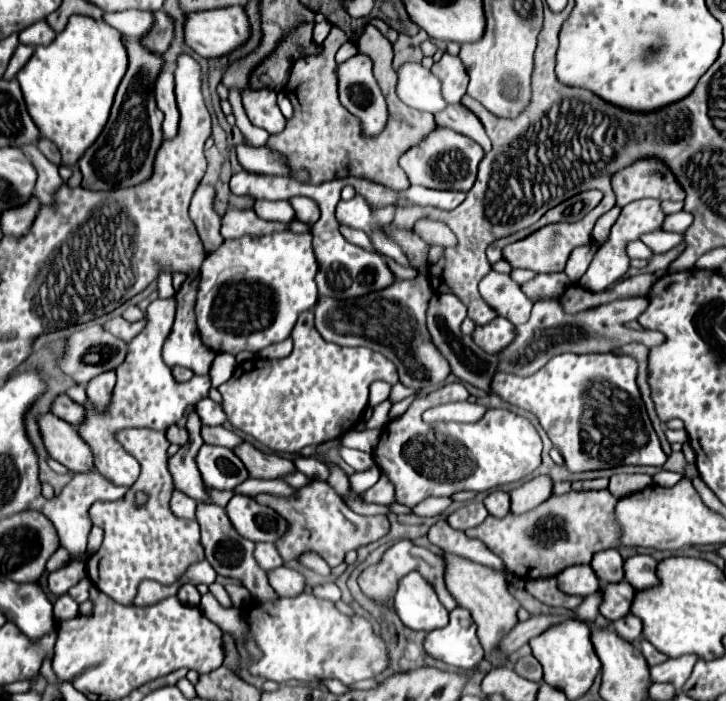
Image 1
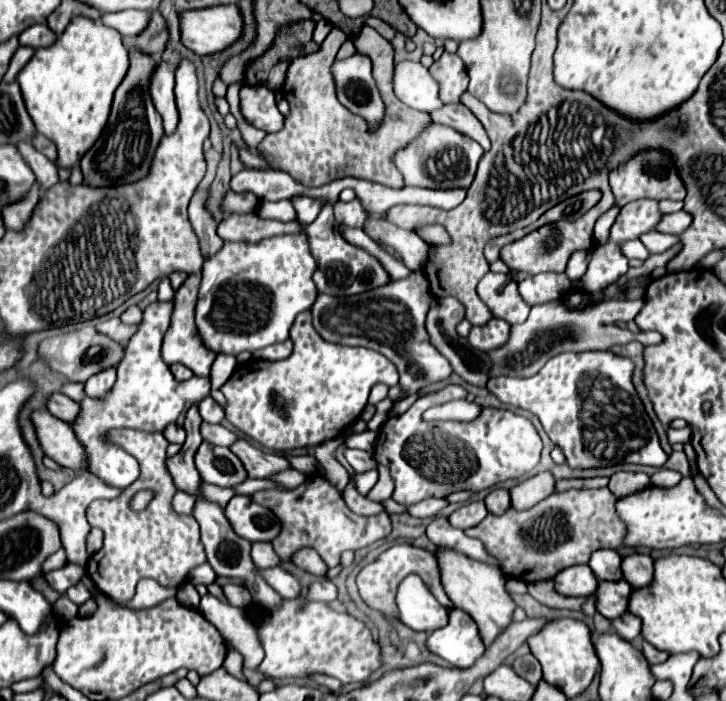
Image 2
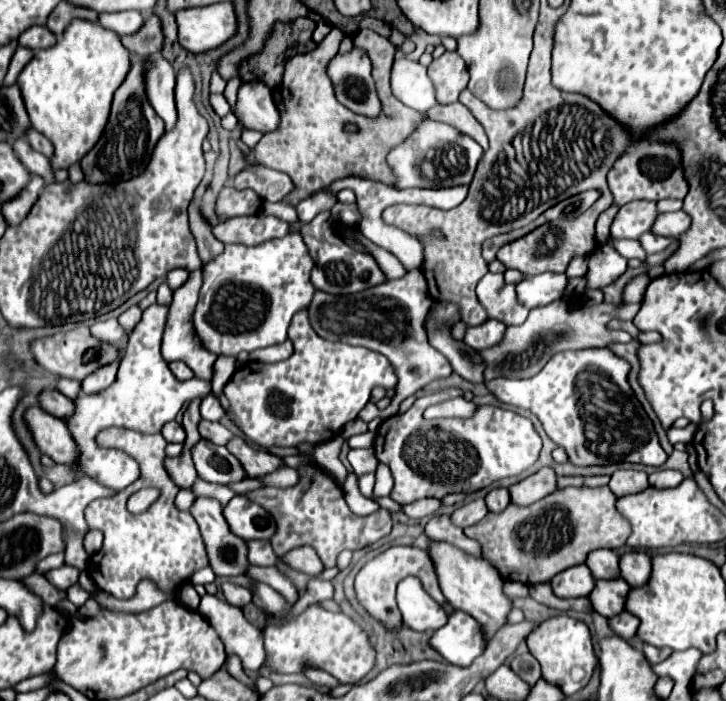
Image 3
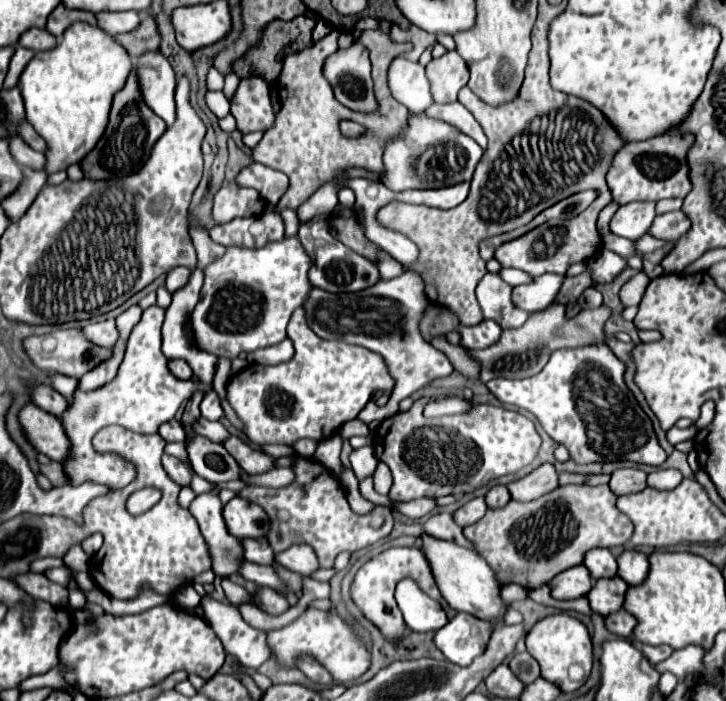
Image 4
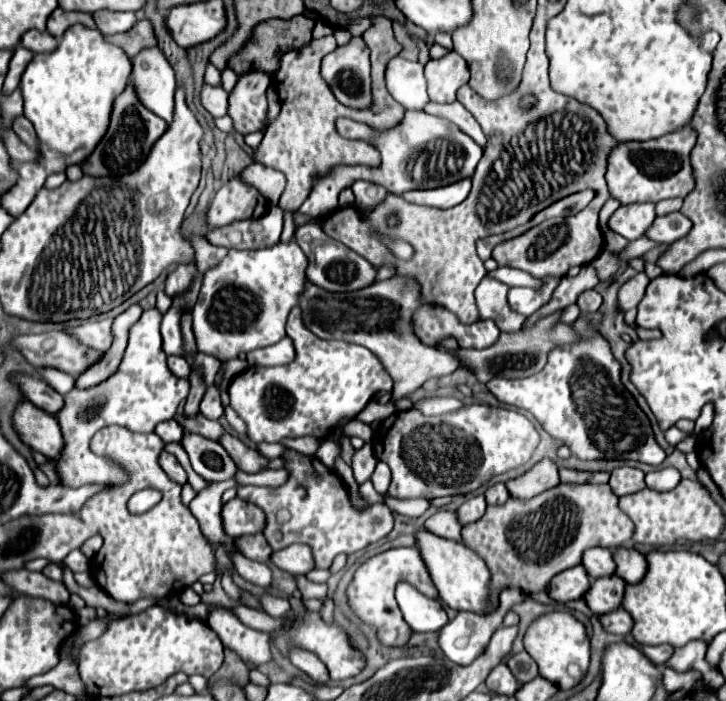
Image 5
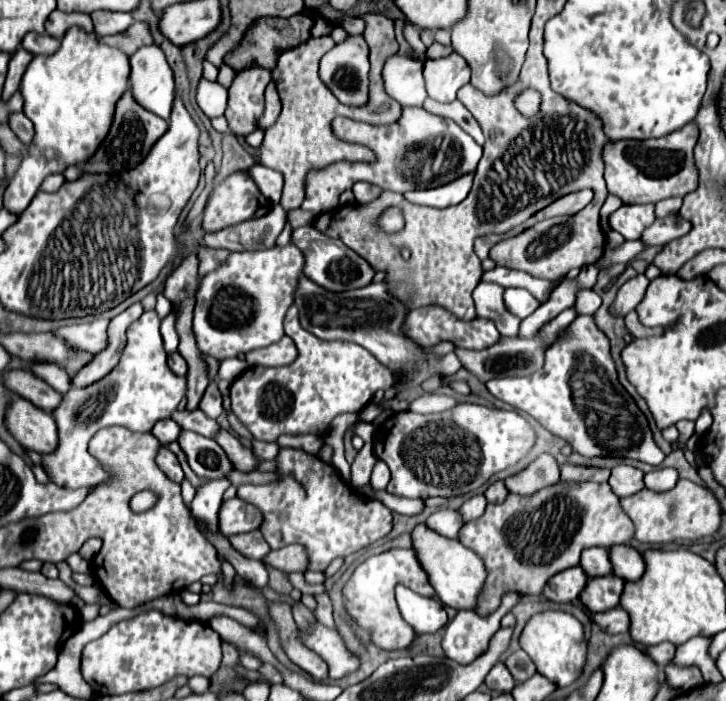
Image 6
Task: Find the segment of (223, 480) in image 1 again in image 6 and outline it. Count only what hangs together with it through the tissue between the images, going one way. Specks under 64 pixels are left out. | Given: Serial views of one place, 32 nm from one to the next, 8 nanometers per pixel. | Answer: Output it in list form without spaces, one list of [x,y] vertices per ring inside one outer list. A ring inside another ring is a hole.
[[[182,430],[178,444],[188,456],[190,468],[204,480],[222,480],[234,470],[226,452],[212,438]]]

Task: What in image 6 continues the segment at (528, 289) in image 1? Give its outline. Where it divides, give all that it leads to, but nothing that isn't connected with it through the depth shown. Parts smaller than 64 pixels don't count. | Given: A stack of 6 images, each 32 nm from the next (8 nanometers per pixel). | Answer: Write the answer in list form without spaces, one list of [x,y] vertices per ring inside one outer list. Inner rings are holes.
[[[506,288],[504,292],[504,302],[510,308],[510,312],[514,312],[520,318],[526,318],[528,314],[532,314],[542,302],[526,288]]]

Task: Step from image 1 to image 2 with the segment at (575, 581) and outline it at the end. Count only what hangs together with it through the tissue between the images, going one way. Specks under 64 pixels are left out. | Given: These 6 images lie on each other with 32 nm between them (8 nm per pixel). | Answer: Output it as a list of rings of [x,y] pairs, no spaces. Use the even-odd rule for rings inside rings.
[[[570,566],[556,578],[556,590],[564,596],[592,596],[598,588],[598,580],[590,566]]]

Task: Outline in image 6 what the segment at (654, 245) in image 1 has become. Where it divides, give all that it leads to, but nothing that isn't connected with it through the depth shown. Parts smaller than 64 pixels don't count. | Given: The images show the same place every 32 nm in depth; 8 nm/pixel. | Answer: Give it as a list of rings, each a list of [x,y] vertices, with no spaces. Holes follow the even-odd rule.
[[[634,240],[634,242],[624,242],[620,248],[610,250],[606,248],[604,252],[604,262],[608,264],[628,264],[630,260],[634,260],[634,256],[638,256],[642,250],[646,250],[648,246],[642,240]]]

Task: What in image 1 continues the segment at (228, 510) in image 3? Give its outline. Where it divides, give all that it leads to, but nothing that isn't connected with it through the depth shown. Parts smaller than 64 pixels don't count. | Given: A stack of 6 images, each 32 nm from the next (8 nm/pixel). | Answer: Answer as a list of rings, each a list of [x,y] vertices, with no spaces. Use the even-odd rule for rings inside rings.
[[[244,494],[232,496],[226,506],[226,514],[230,516],[230,522],[238,534],[252,542],[276,542],[288,530],[288,522],[278,516],[278,512],[258,504],[254,498]]]

